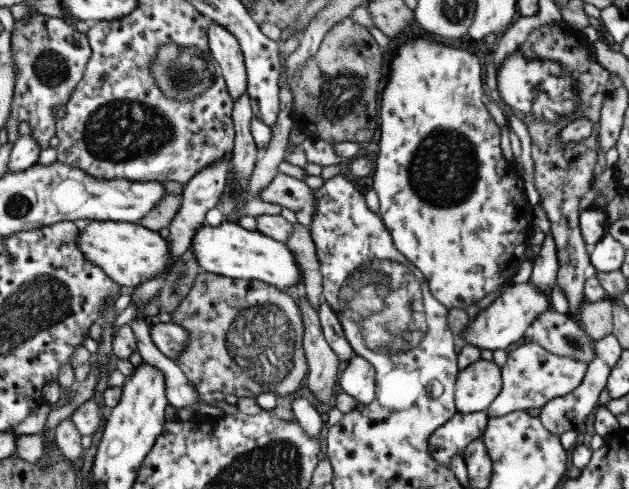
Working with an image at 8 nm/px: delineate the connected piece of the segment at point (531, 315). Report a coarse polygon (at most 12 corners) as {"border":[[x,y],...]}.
{"border":[[531,281],[511,284],[469,322],[480,350],[521,341],[551,310]]}

